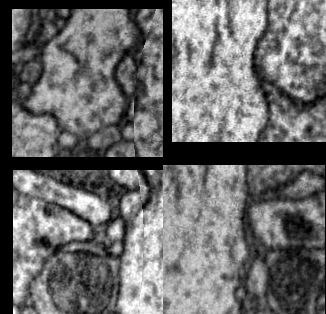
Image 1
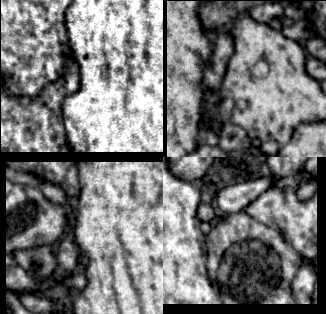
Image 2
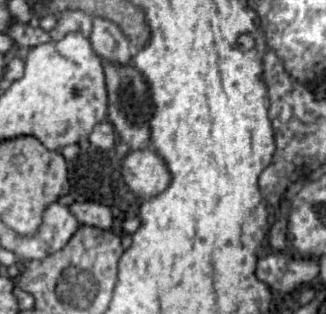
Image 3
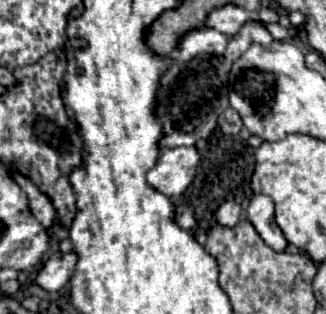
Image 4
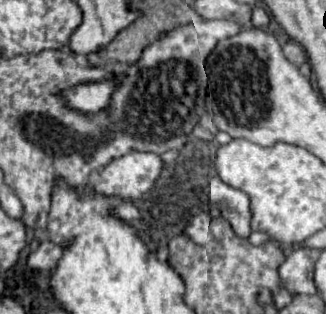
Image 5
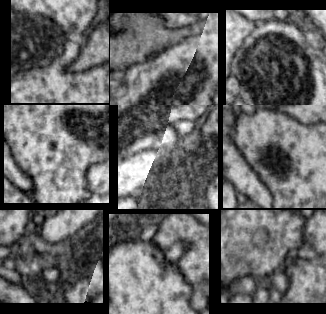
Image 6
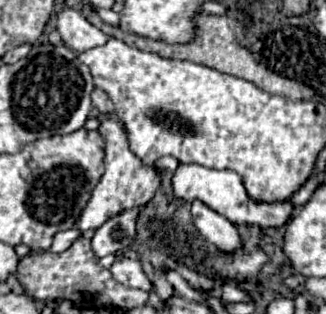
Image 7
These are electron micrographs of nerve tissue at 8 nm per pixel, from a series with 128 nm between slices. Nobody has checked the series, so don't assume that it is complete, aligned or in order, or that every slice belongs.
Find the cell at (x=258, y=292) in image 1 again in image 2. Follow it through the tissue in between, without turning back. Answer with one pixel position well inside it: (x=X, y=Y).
(x=67, y=256)

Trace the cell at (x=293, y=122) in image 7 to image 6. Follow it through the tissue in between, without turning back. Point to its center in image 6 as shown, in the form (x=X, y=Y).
(x=60, y=121)

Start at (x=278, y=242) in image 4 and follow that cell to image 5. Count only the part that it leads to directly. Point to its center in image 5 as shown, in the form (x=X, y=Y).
(x=234, y=204)

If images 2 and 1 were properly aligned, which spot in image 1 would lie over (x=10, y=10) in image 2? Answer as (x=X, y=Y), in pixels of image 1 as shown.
(x=322, y=11)

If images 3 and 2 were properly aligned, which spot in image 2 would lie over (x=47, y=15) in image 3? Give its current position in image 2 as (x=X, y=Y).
(x=283, y=10)

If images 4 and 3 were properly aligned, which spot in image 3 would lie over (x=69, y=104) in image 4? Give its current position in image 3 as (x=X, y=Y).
(x=258, y=103)

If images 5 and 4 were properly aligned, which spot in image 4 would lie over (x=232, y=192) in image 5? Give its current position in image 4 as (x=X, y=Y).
(x=255, y=199)

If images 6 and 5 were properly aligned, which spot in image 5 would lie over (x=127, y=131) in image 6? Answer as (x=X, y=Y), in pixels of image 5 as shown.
(x=105, y=138)

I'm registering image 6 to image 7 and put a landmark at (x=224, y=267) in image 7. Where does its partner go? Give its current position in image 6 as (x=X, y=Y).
(x=75, y=242)

